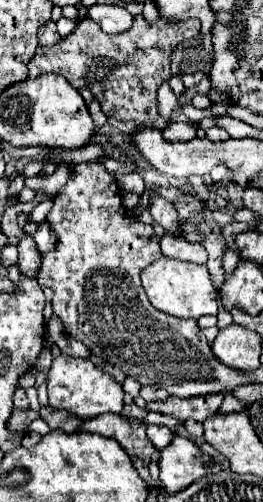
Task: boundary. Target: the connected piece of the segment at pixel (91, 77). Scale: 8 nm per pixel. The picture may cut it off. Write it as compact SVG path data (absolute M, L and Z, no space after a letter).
M142 16L134 18L130 30L110 36L100 30L96 22L82 20L76 30L56 42L54 46L38 46L32 56L28 68L30 78L38 78L40 74L60 74L74 88L90 88L94 98L98 98L102 112L106 116L114 116L118 120L134 120L148 122L158 116L156 90L162 82L170 80L170 54L172 50L188 40L198 36L200 20L184 20L166 24L158 20L148 26Z

